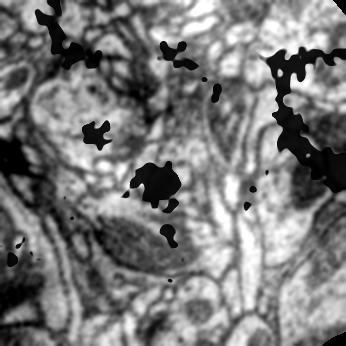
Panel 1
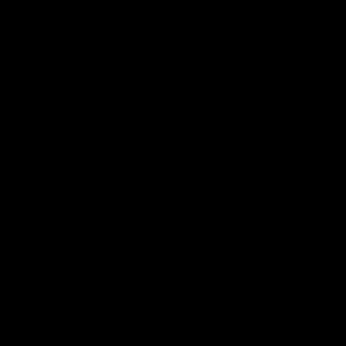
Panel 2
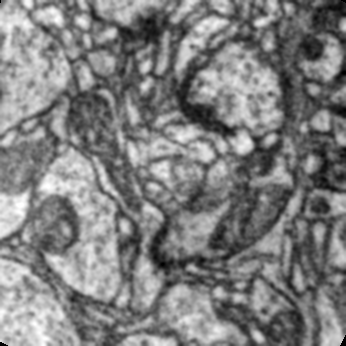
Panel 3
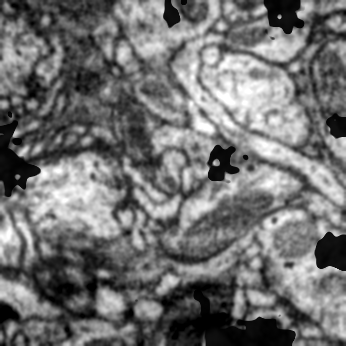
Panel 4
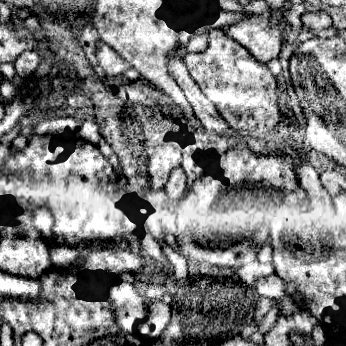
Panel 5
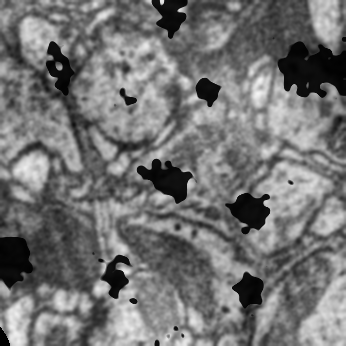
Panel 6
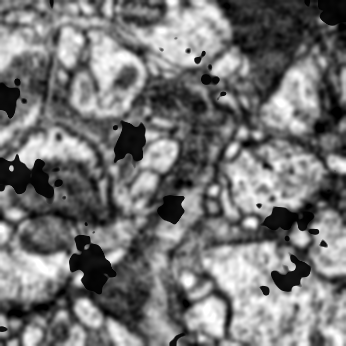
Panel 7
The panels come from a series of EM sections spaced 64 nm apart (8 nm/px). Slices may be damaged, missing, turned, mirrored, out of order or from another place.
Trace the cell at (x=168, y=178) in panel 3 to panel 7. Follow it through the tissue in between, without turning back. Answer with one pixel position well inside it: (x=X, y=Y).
(x=160, y=154)

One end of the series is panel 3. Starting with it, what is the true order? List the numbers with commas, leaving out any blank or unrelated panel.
3, 1, 4, 5, 6, 7

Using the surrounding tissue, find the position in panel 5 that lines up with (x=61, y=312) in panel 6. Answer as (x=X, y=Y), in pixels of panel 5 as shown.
(x=278, y=328)

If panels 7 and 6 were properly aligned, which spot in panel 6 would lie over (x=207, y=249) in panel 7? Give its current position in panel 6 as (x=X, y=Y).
(x=85, y=172)

